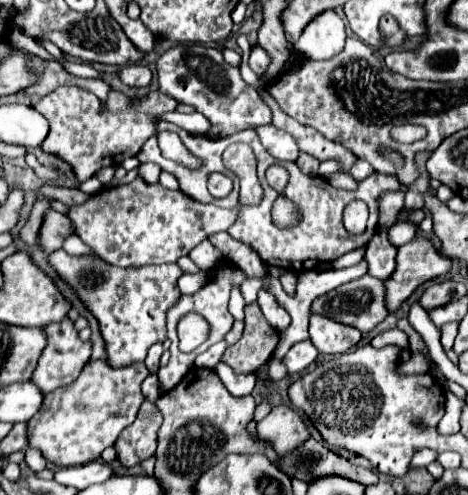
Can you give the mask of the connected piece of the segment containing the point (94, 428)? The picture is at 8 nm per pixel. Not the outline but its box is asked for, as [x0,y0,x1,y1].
[28,361,148,467]

